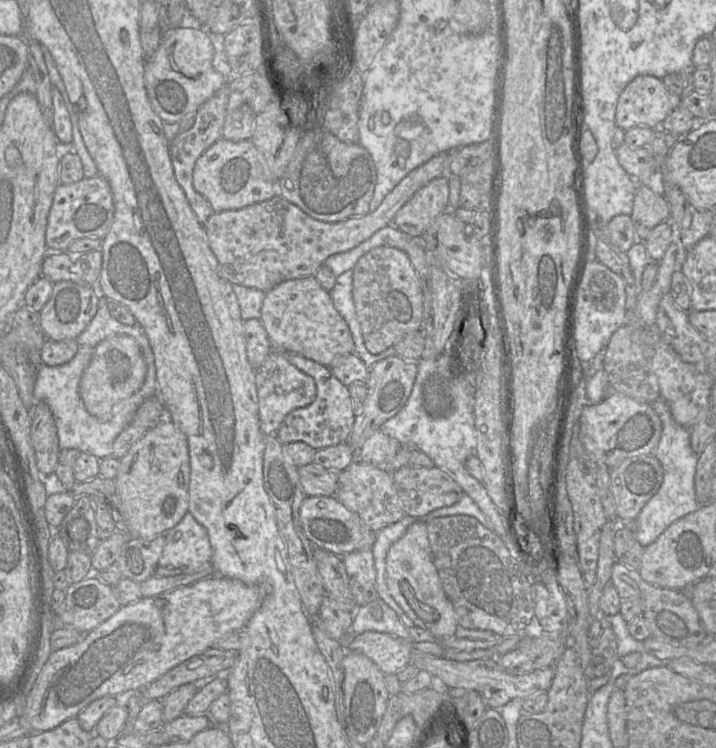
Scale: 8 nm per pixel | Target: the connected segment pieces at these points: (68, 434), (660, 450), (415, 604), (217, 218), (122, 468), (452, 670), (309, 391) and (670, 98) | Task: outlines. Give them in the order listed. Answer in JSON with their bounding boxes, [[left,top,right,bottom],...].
[[34,297,158,460],[636,398,700,547],[386,522,458,639],[203,153,453,292],[114,419,190,539],[411,655,554,708],[255,350,315,435],[616,75,681,131]]

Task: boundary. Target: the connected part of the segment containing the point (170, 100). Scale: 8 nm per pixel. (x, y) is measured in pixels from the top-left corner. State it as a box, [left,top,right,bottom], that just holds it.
[144,27,226,122]

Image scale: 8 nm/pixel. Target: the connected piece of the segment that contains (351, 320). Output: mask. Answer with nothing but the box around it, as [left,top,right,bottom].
[329,270,396,369]

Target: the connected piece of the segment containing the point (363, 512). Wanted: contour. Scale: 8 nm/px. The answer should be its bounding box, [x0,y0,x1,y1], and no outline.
[334,460,405,532]

